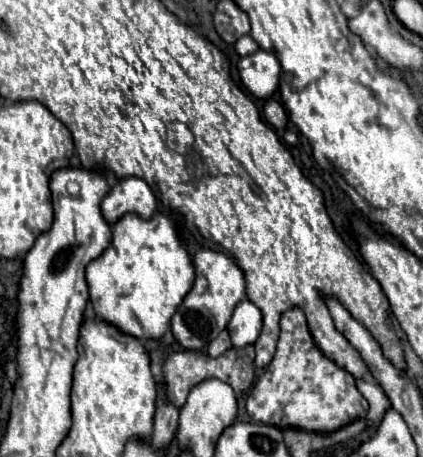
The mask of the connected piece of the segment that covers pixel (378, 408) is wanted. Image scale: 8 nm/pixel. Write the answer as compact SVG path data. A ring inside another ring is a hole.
M358 379L358 389L360 393L368 399L370 403L370 409L368 409L368 421L374 421L374 423L380 423L382 415L386 413L388 409L388 399L382 391L382 387L378 383L372 383L372 379Z

